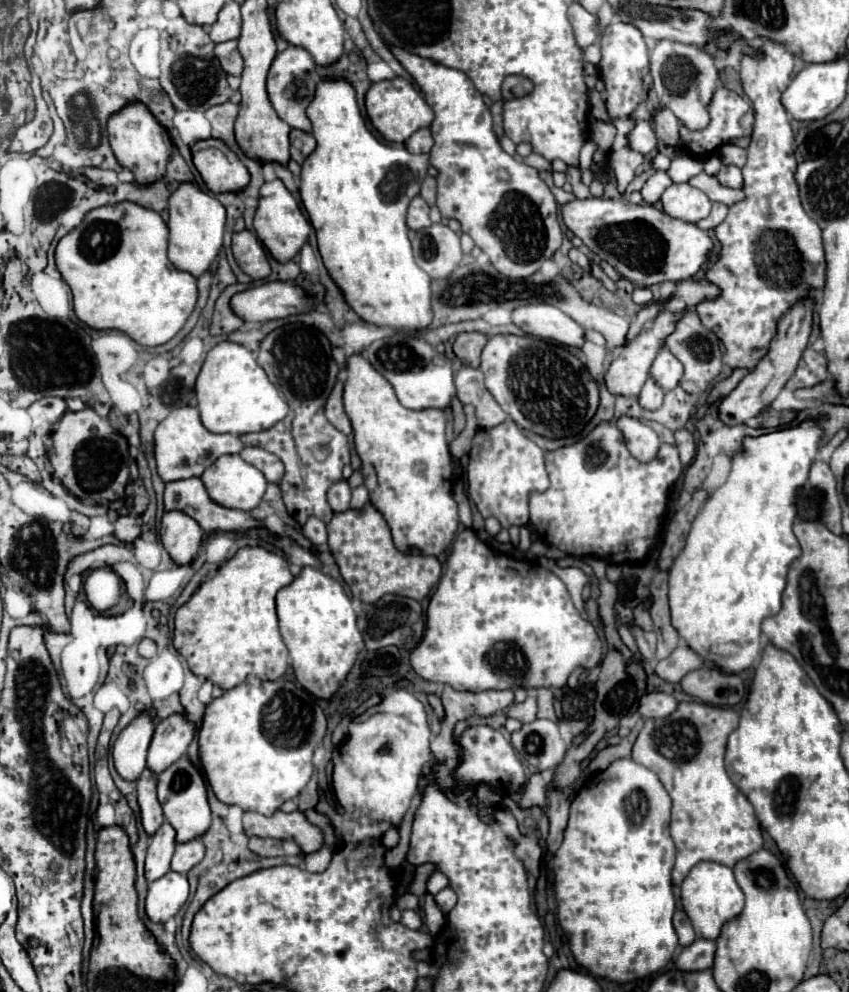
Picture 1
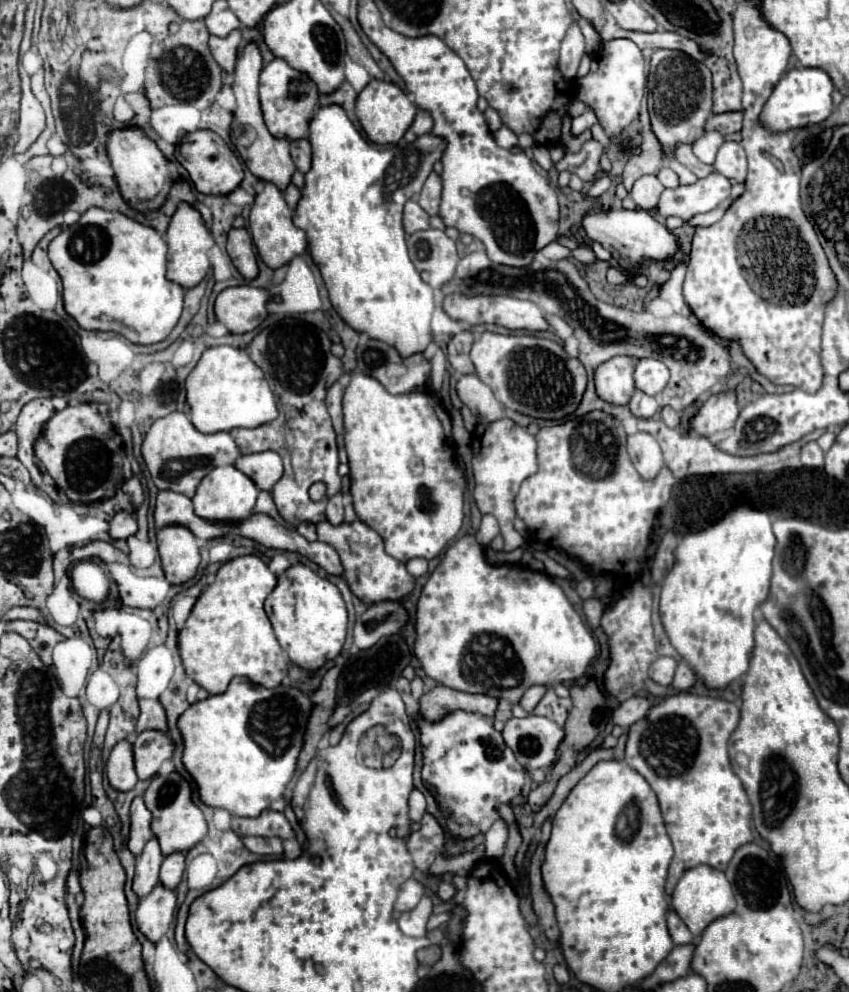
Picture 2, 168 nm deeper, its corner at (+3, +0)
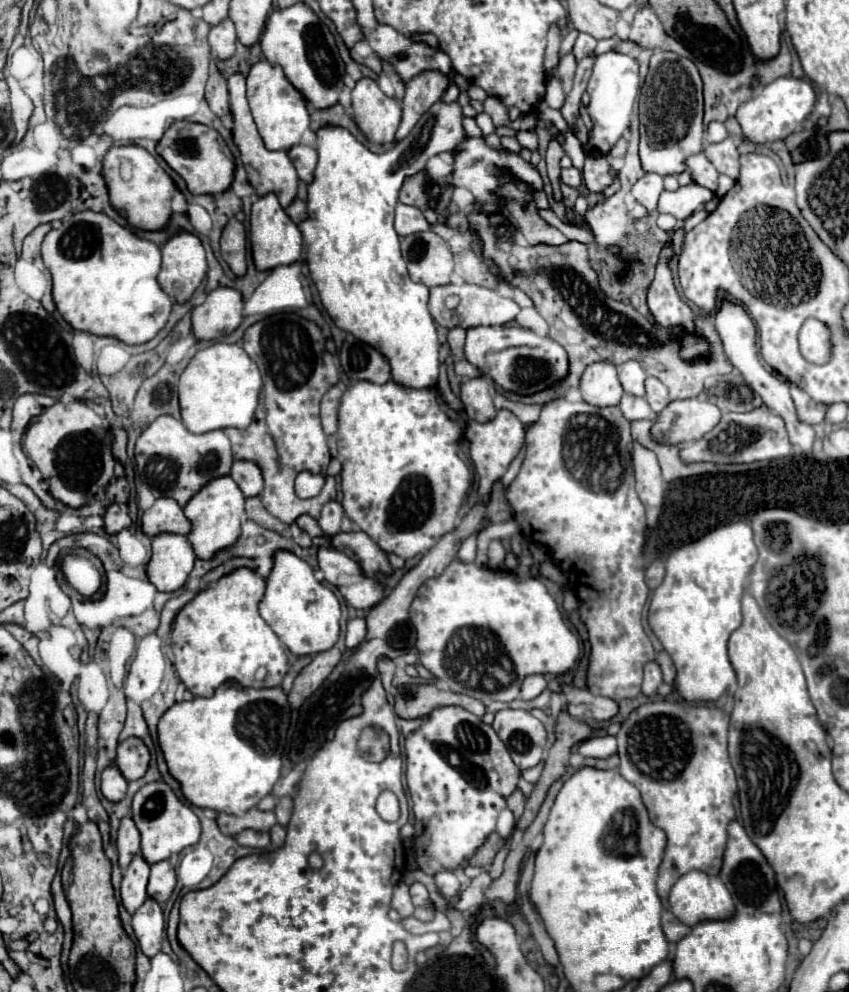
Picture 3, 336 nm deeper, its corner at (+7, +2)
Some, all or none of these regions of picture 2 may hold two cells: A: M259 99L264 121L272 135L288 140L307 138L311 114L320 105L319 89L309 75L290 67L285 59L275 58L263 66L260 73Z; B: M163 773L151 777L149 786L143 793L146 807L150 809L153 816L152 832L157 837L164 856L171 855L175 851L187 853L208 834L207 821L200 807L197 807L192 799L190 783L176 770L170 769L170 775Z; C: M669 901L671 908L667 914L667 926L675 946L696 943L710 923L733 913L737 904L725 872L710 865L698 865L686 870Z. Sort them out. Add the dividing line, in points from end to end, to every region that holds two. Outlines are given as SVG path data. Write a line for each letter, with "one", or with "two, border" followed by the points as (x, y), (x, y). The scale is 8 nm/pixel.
A: one
B: one
C: two, border (671, 907), (685, 926), (698, 938)

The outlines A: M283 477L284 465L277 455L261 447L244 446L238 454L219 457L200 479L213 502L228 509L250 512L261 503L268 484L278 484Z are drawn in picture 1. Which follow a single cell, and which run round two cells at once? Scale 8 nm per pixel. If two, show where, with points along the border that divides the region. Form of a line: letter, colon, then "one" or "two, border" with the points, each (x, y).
A: two, border (237, 454), (246, 462), (252, 464), (268, 483)

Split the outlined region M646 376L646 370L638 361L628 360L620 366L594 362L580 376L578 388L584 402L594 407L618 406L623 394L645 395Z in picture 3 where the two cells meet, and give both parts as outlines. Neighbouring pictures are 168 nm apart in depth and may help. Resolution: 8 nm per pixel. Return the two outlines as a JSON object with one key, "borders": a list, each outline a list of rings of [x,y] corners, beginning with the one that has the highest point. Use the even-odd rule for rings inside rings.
{"borders":[[[[628,360],[617,366],[618,379],[622,384],[624,394],[642,397],[645,395],[644,380],[647,372],[638,364],[638,361]]],[[[603,361],[586,367],[578,388],[584,402],[594,407],[618,406],[624,394],[617,366]]]]}

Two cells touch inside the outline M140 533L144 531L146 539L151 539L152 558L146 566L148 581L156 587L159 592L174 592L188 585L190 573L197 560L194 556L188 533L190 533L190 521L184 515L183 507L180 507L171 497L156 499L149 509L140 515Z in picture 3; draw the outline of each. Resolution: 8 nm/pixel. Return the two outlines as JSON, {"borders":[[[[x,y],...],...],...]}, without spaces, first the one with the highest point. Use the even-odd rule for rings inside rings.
{"borders":[[[[171,497],[156,499],[149,509],[140,515],[140,533],[144,531],[146,539],[161,535],[162,533],[175,533],[188,536],[190,521],[180,507]]],[[[162,533],[150,539],[152,558],[145,565],[148,581],[159,592],[174,592],[188,585],[197,558],[187,536]]]]}

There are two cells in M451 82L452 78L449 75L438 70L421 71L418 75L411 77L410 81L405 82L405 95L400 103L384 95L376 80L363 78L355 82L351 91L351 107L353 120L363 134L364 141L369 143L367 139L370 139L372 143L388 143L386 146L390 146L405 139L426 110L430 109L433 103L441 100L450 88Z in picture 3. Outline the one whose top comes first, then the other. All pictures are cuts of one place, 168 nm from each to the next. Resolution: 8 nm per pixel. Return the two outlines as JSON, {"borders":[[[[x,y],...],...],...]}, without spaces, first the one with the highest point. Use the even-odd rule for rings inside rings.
{"borders":[[[[435,69],[421,71],[405,82],[405,95],[400,102],[402,118],[395,134],[396,142],[410,134],[426,110],[445,95],[451,82],[449,75]]],[[[369,78],[355,82],[351,91],[353,120],[364,136],[364,141],[395,145],[395,134],[402,118],[401,104],[387,97],[376,80]]]]}

